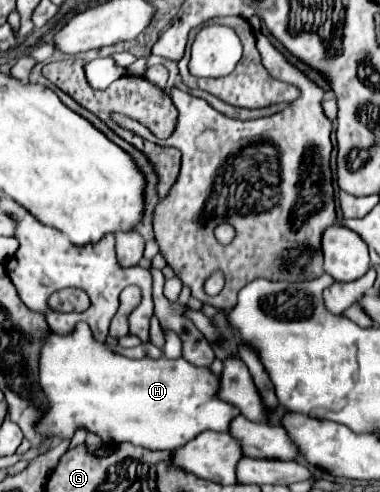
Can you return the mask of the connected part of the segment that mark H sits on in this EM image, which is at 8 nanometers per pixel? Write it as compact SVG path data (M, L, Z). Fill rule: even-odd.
M77 322L73 332L55 334L49 330L49 338L39 352L39 386L49 402L45 416L37 422L37 434L49 440L71 440L77 430L97 434L103 442L131 442L149 450L173 450L193 440L193 436L213 430L227 432L229 420L237 416L237 408L217 400L217 376L209 368L197 368L183 358L143 358L131 360L117 352L111 352L105 344L95 342L91 328L85 322Z

